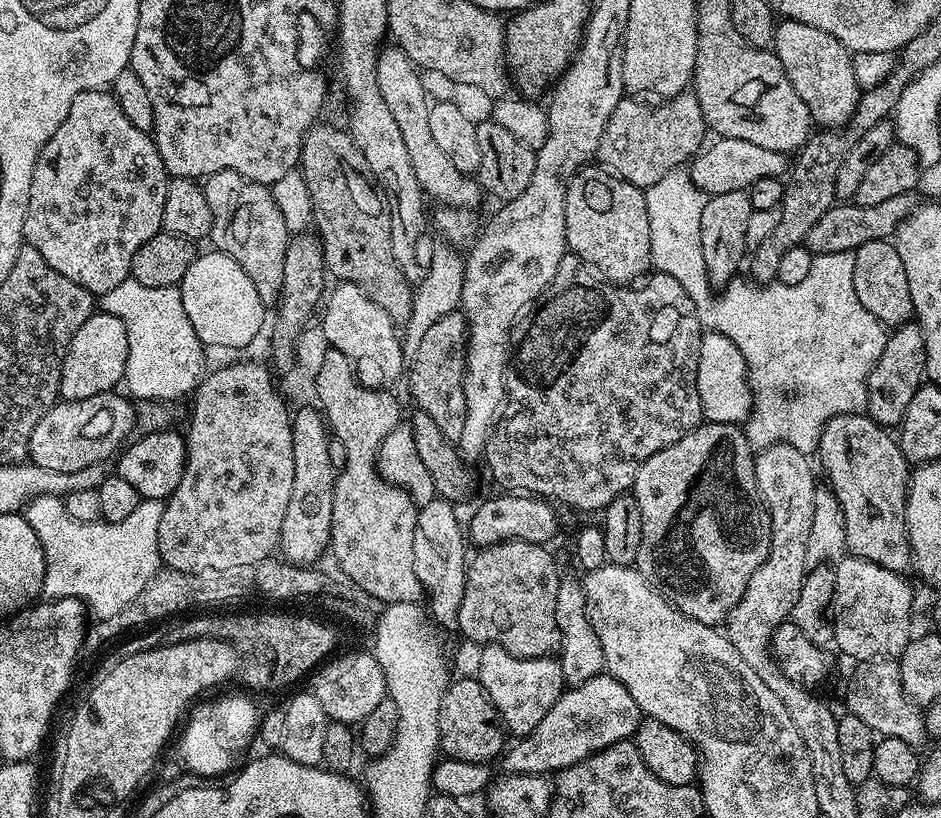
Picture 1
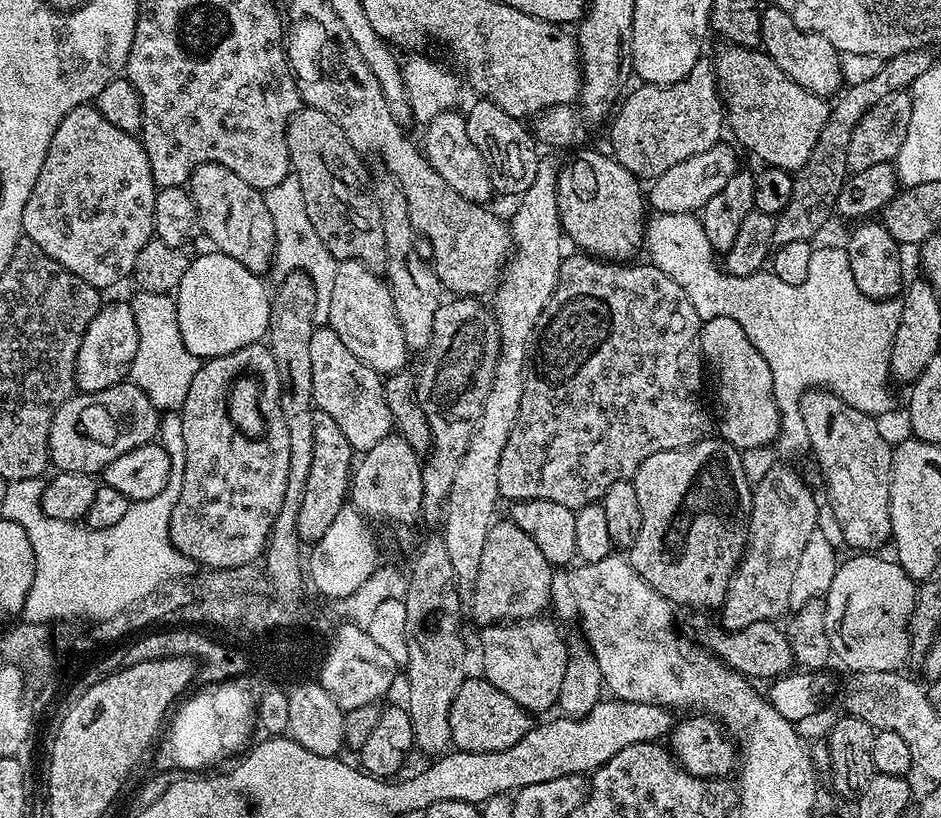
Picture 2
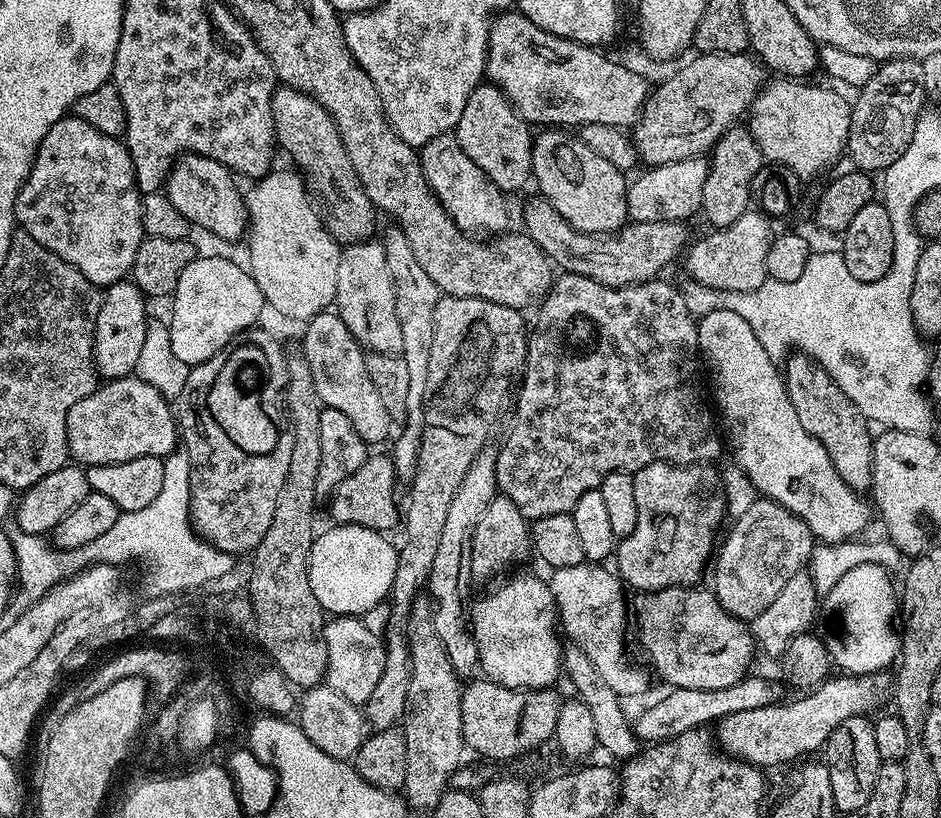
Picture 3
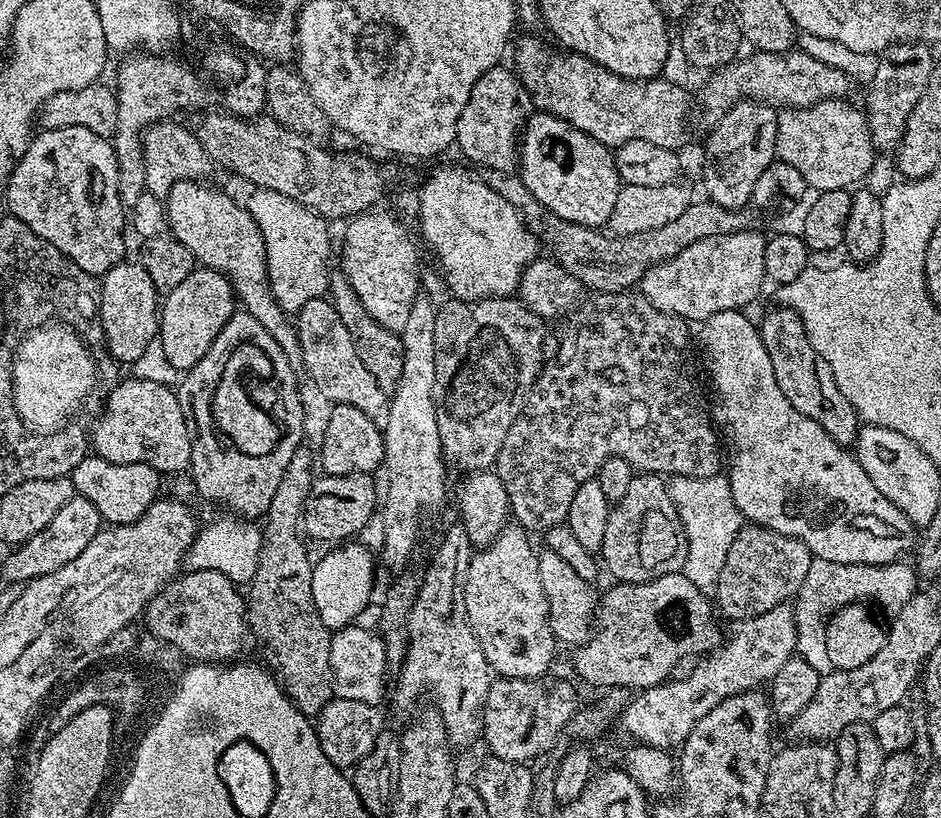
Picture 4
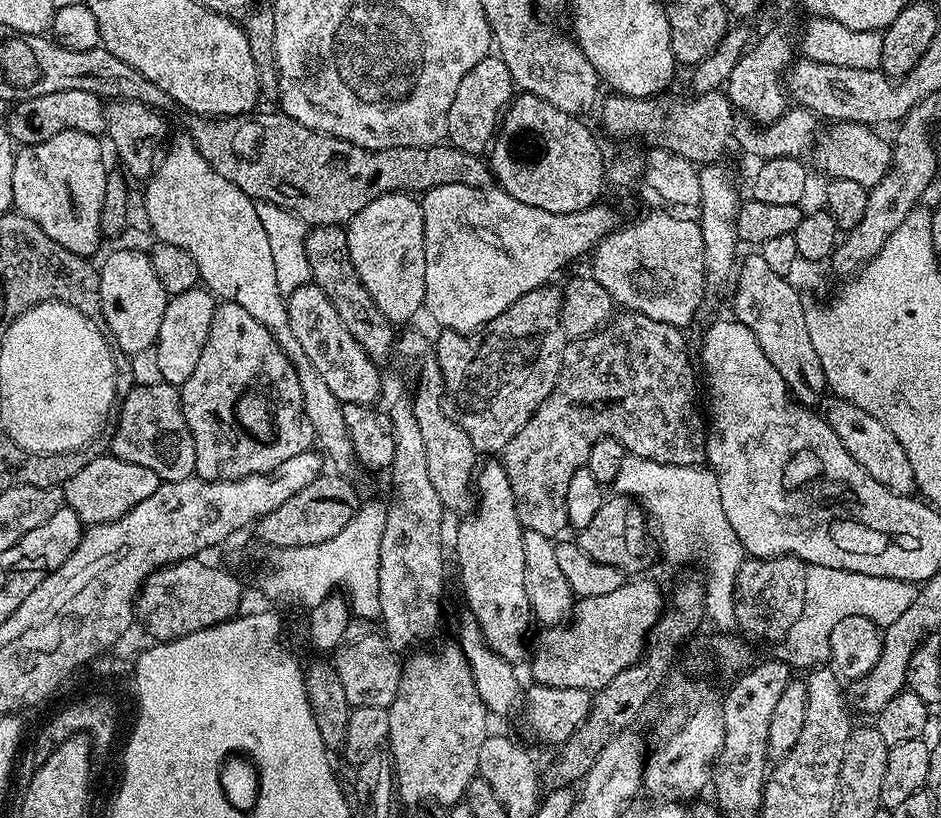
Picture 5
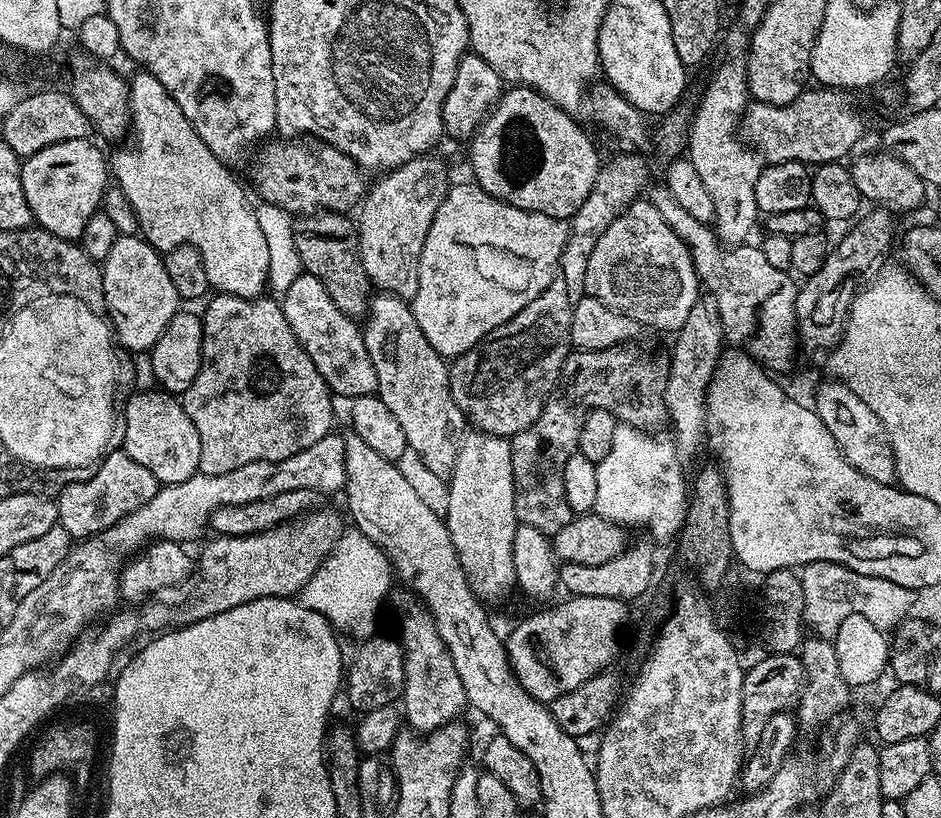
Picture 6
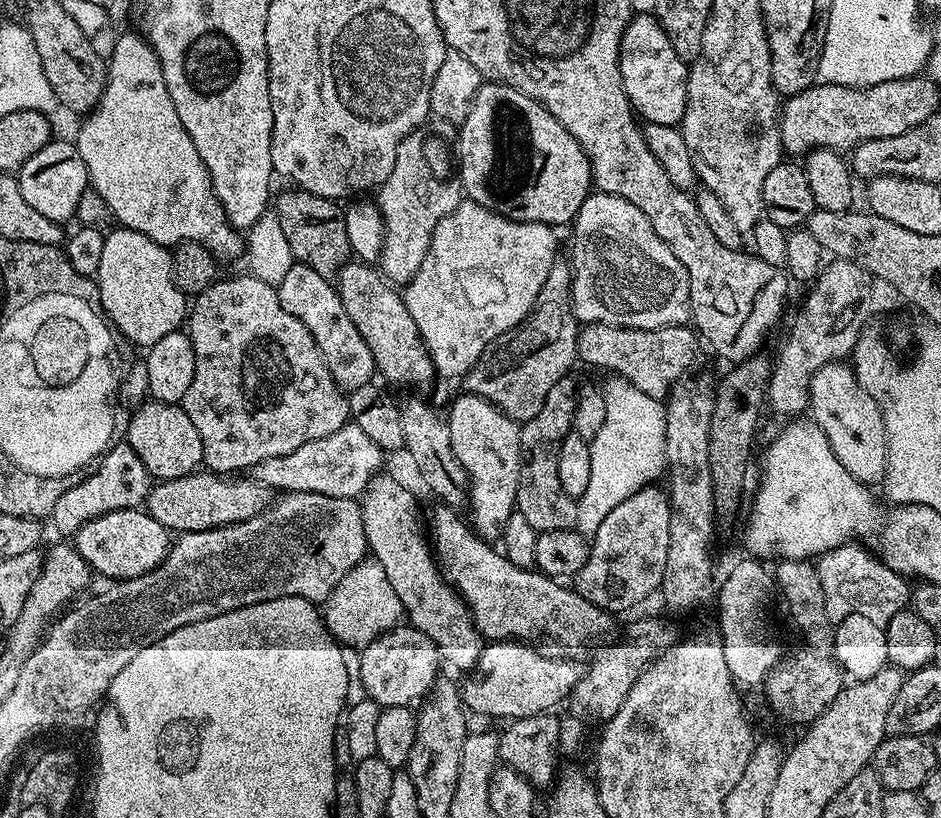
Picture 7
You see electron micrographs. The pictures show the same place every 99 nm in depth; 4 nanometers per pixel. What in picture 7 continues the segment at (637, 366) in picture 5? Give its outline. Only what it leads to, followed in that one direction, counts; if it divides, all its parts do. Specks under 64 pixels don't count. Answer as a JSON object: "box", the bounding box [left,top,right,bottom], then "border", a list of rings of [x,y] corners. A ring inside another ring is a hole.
{"box":[515,378,579,534],"border":[[[572,378],[559,380],[554,386],[554,390],[550,390],[546,402],[542,402],[542,410],[538,410],[538,414],[534,414],[534,418],[523,421],[520,429],[522,463],[520,477],[518,478],[518,490],[516,491],[515,511],[520,512],[522,518],[526,518],[526,522],[530,522],[530,526],[534,526],[534,530],[538,534],[550,530],[575,529],[576,527],[576,519],[579,514],[577,501],[568,496],[566,490],[562,490],[562,482],[558,482],[558,450],[560,449],[560,443],[572,431],[572,419],[576,409],[577,395],[578,384],[575,384]]]}

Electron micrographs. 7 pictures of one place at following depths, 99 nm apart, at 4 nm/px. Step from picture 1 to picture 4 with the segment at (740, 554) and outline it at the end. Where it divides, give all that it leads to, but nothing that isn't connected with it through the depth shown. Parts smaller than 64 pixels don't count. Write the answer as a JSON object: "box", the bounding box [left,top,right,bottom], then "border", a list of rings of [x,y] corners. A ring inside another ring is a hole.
{"box":[598,474,687,584],"border":[[[636,474],[633,475],[630,482],[630,490],[626,490],[626,498],[619,500],[608,513],[606,535],[602,538],[598,556],[603,567],[604,564],[608,567],[613,581],[621,584],[641,584],[650,582],[654,578],[662,578],[666,574],[681,571],[687,560],[687,544],[683,524],[676,512],[675,503],[672,501],[669,485],[659,475]]]}

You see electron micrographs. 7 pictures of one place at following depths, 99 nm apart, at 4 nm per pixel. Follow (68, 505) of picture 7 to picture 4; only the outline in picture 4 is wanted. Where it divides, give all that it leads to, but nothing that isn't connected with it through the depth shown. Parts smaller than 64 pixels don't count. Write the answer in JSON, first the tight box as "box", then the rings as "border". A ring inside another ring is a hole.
{"box":[71,454,161,525],"border":[[[89,454],[74,466],[71,474],[71,482],[76,488],[76,495],[82,498],[90,498],[98,509],[101,521],[109,525],[129,524],[140,520],[142,514],[161,495],[161,473],[156,472],[145,464],[119,464],[118,462],[106,462],[106,458]]]}

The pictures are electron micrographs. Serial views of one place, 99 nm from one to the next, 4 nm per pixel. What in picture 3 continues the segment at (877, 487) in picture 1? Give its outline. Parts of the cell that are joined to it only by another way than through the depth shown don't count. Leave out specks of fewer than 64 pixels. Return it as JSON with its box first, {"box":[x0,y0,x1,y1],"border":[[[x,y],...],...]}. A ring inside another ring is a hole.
{"box":[782,354,873,490],"border":[[[792,354],[787,357],[782,368],[784,385],[788,391],[790,402],[794,406],[794,414],[798,414],[798,422],[814,438],[826,446],[830,460],[842,480],[857,490],[868,490],[872,486],[872,441],[873,429],[870,422],[860,413],[858,406],[826,374],[826,370],[813,356]]]}

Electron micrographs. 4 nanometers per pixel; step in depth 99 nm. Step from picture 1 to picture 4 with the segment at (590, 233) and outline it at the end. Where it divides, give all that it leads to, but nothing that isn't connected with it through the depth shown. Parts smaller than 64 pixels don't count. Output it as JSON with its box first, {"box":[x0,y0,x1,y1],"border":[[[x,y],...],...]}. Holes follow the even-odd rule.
{"box":[518,110,622,228],"border":[[[539,110],[524,121],[518,141],[518,174],[526,190],[530,190],[546,210],[566,222],[587,228],[607,225],[622,187],[616,157],[608,145],[570,126],[570,122]]]}

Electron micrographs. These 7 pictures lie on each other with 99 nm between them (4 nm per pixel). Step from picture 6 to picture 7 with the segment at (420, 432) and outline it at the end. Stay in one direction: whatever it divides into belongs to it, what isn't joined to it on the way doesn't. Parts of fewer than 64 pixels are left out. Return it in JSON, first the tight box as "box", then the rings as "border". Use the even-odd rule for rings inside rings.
{"box":[334,259,438,390],"border":[[[349,259],[342,265],[340,273],[334,277],[336,291],[342,298],[342,306],[346,306],[346,314],[350,314],[350,322],[358,326],[358,334],[366,338],[366,346],[370,346],[370,354],[374,354],[377,373],[396,384],[409,384],[412,390],[420,390],[423,384],[428,384],[432,379],[437,379],[438,373],[424,339],[418,334],[418,326],[414,326],[414,318],[410,318],[410,310],[406,310],[403,295],[371,263],[361,262],[359,259]]]}

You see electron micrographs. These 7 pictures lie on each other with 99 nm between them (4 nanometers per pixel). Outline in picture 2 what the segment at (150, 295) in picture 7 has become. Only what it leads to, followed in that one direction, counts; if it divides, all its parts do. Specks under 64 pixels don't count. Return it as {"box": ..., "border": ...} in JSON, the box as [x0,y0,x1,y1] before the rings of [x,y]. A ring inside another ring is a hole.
{"box":[76,299,138,392],"border":[[[127,299],[116,300],[113,304],[101,303],[98,314],[90,322],[86,334],[82,338],[82,346],[78,346],[76,355],[76,387],[80,392],[97,392],[106,390],[115,384],[125,383],[131,373],[134,354],[138,354],[138,322],[134,322],[134,310]]]}

